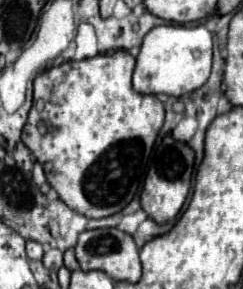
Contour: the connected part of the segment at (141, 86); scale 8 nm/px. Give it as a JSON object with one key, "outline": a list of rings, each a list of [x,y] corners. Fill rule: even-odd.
{"outline":[[[160,25],[148,31],[144,43],[140,45],[140,53],[136,57],[134,69],[134,89],[142,95],[170,95],[182,97],[200,89],[208,77],[212,67],[212,33],[206,25],[184,27],[184,25]]]}

